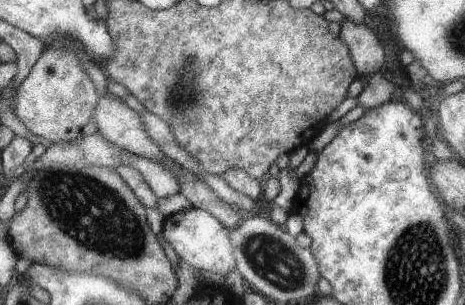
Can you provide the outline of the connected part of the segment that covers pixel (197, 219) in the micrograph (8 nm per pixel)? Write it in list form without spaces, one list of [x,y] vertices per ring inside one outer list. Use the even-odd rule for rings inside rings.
[[[190,207],[188,210],[169,216],[165,219],[162,235],[180,256],[180,260],[200,272],[216,273],[226,278],[228,273],[236,267],[228,228],[207,210]]]

